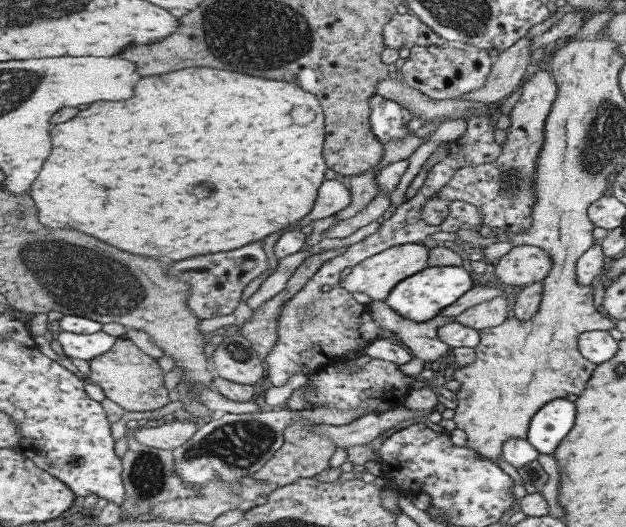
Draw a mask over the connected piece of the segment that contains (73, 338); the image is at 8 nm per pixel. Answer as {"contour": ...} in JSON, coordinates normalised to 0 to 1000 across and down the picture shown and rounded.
{"contour":[[[157,626],[150,634],[120,634],[99,628],[93,641],[110,681],[128,681],[139,687],[169,672],[188,649],[188,639],[173,636],[173,630],[165,626]]]}

